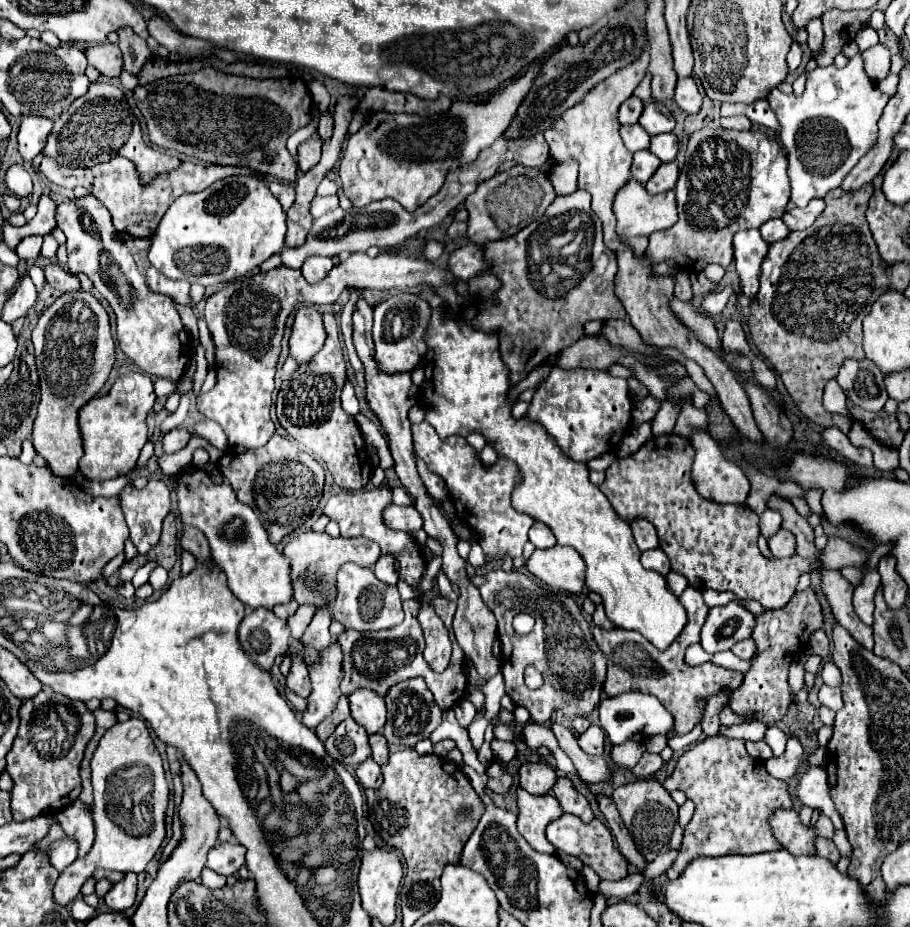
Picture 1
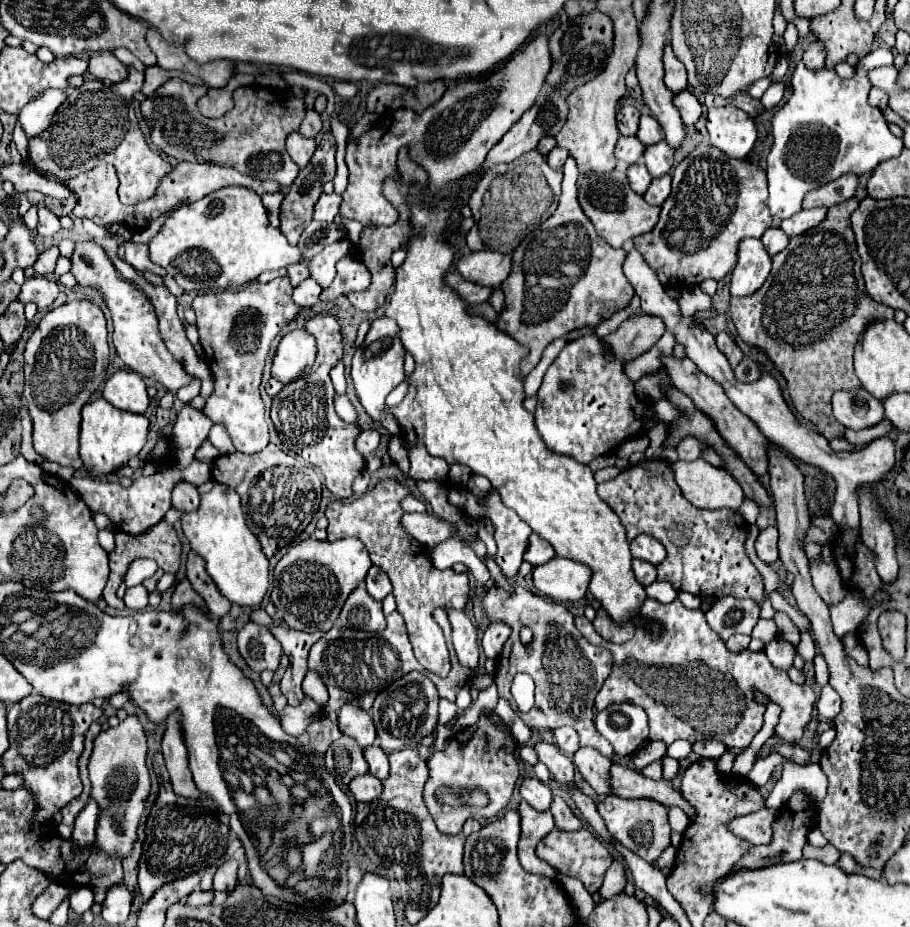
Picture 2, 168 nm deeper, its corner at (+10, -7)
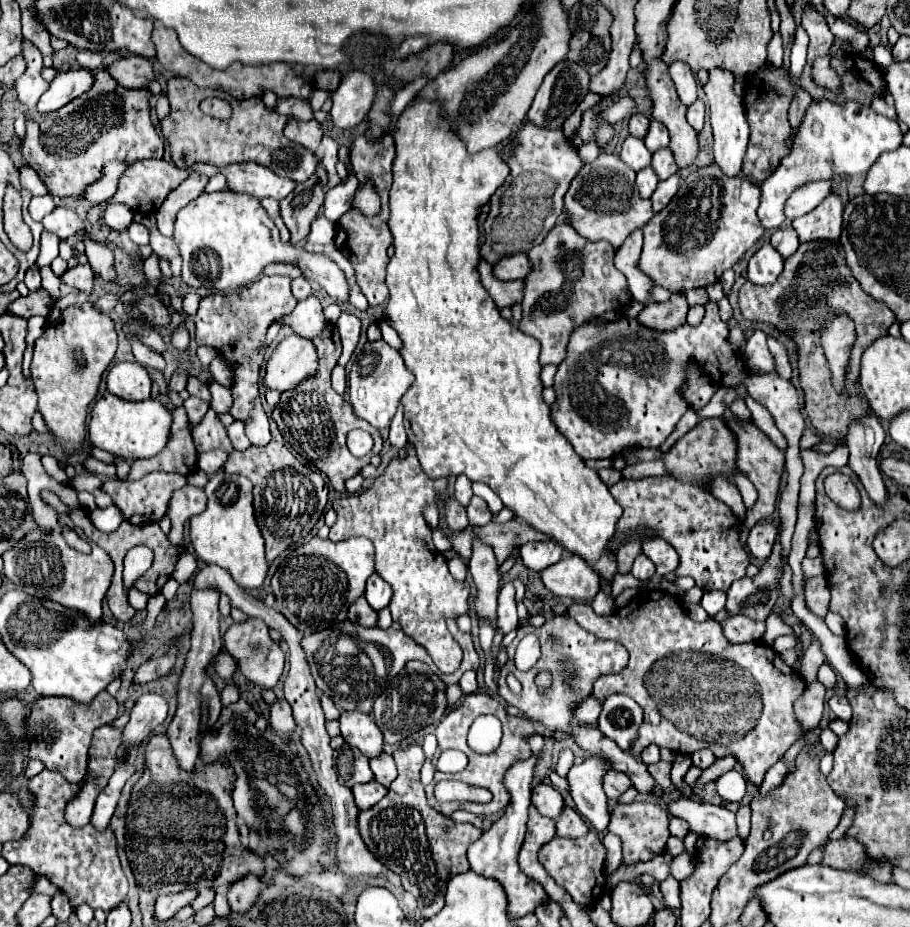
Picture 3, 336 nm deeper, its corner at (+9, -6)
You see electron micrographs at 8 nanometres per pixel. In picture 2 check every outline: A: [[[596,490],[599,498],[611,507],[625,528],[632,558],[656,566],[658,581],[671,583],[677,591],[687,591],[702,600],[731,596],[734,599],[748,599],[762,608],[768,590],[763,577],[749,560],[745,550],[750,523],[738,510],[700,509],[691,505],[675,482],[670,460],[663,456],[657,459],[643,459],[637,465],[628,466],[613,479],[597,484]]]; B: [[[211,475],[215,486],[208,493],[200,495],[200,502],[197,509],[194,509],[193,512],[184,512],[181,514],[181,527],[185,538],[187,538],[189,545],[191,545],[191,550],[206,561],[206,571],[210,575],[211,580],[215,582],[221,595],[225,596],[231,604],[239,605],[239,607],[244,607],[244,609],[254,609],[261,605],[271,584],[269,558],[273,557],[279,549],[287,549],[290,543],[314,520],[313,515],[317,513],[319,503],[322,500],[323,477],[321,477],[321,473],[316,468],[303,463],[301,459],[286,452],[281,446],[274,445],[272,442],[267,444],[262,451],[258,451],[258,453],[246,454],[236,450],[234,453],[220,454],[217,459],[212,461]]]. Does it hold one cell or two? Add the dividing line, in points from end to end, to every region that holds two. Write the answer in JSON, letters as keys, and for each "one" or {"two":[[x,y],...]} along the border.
{"A":{"two":[[629,541],[640,533],[652,536],[665,549],[665,556],[656,566]]},"B":{"two":[[215,482],[229,486],[236,492],[244,521],[258,540],[262,552],[268,558]]}}

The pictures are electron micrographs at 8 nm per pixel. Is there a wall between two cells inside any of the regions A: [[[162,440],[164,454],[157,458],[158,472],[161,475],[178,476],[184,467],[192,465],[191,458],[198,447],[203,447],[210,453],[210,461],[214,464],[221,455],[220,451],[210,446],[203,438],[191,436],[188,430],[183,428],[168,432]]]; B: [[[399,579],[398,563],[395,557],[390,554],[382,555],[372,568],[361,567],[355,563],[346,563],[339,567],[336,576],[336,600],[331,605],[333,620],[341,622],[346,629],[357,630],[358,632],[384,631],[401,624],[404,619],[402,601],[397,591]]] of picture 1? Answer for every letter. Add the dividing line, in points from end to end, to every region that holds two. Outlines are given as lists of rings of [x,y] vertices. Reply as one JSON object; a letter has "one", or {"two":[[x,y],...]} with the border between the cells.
{"A":{"two":[[191,436],[184,447],[172,453],[164,454]]},"B":{"two":[[372,568],[374,574],[379,579],[385,583],[395,585]]}}

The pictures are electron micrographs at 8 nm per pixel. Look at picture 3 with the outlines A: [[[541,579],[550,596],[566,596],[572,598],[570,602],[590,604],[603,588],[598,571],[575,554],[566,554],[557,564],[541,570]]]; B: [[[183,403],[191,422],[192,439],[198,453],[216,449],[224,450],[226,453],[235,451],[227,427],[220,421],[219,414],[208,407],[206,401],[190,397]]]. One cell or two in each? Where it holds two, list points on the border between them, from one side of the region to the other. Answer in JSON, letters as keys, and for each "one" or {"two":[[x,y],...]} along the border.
{"A":"one","B":{"two":[[209,407],[205,414],[191,427]]}}

